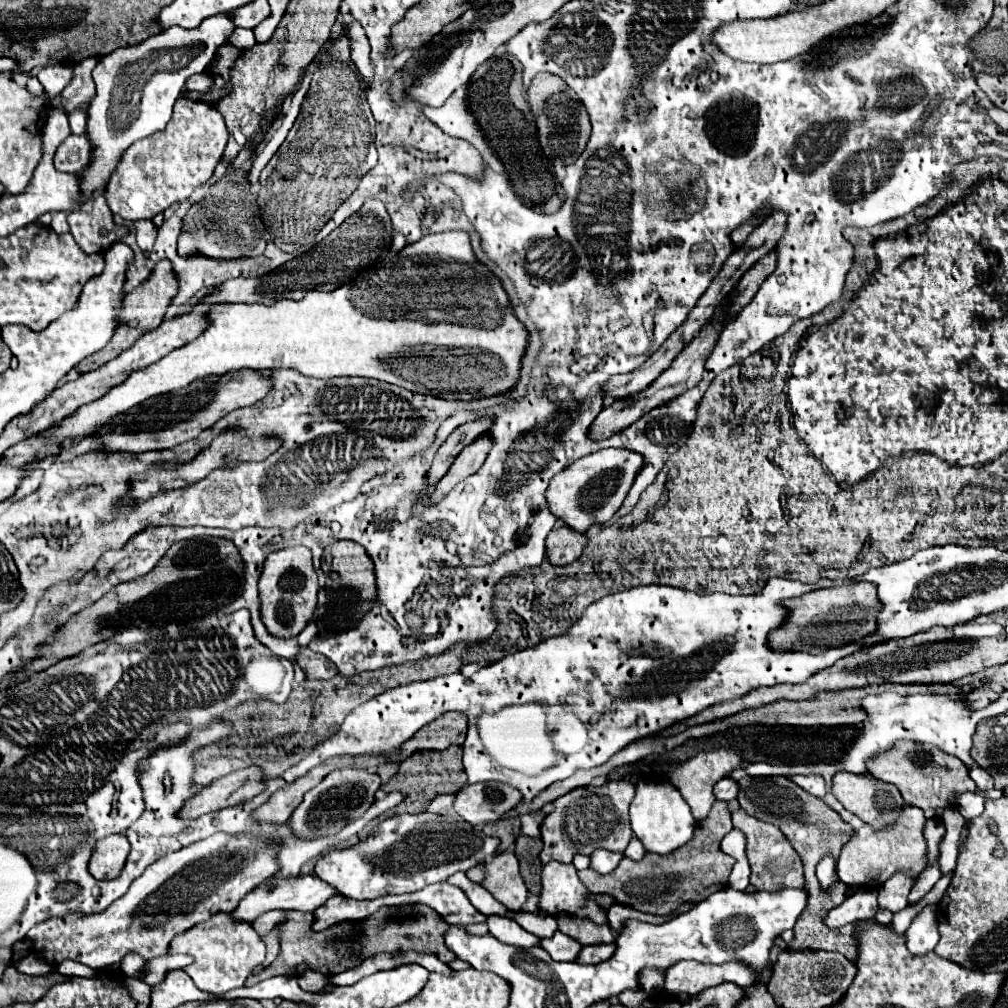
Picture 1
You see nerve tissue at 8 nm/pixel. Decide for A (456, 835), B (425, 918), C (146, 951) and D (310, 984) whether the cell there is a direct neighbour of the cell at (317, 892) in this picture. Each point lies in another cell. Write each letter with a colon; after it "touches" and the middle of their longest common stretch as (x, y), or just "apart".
A: touches (328, 883)
B: touches (300, 910)
C: touches (246, 894)
D: apart

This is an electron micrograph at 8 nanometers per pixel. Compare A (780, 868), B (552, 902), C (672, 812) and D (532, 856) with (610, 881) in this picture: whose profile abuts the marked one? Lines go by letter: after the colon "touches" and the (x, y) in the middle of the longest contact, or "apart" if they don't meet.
A: touches (731, 821)
B: touches (583, 884)
C: touches (678, 847)
D: apart

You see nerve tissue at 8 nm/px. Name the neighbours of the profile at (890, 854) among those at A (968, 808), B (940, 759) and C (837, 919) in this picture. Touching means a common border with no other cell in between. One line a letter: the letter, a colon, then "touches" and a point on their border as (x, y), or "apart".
A: apart
B: touches (918, 808)
C: touches (868, 887)

